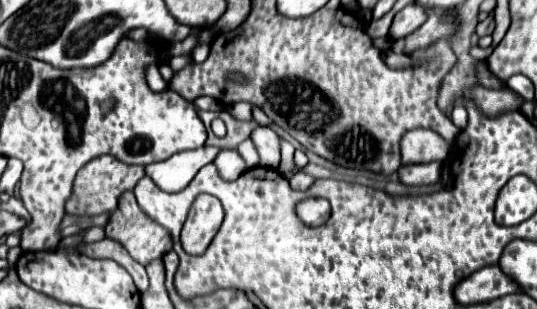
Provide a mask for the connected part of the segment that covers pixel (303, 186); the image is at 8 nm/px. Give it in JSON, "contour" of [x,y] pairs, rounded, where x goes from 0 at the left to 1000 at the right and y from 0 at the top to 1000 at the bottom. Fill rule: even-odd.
{"contour":[[[559,553],[559,566],[551,560],[551,566],[540,579],[540,599],[544,599],[547,612],[555,612],[555,618],[570,618],[585,586],[588,586],[588,579],[585,579],[581,566],[570,566],[566,553]]]}

